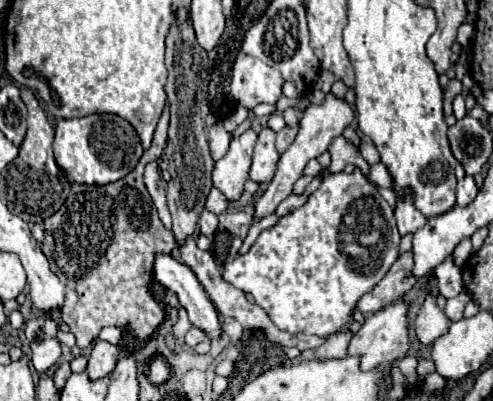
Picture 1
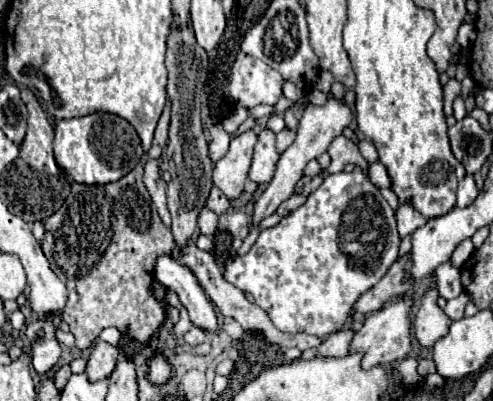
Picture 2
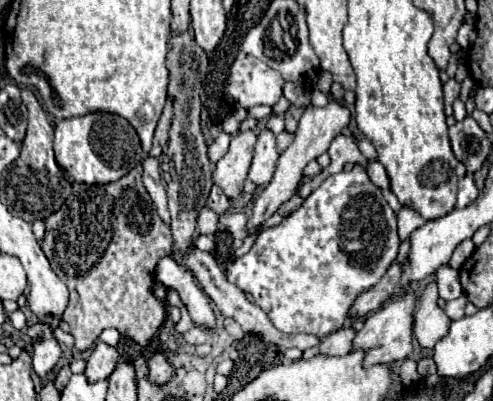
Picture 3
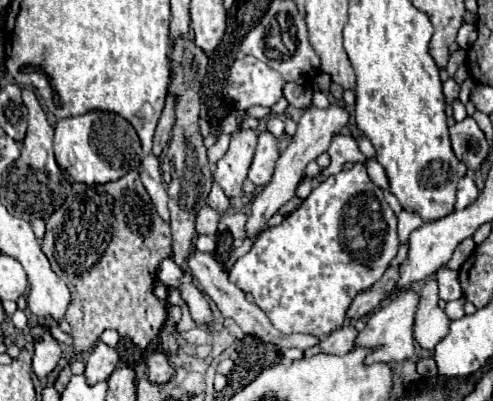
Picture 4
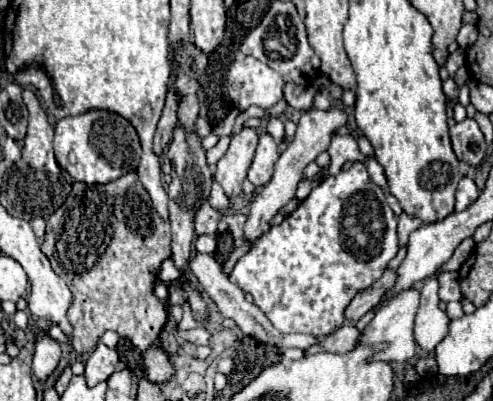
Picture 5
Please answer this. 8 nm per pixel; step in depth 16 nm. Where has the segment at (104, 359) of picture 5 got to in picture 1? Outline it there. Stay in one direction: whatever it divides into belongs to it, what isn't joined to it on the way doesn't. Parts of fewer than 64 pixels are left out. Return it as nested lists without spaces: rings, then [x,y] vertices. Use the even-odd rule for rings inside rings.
[[[98,340],[90,352],[86,372],[88,372],[90,380],[100,380],[114,370],[116,362],[118,362],[118,348],[108,342]]]

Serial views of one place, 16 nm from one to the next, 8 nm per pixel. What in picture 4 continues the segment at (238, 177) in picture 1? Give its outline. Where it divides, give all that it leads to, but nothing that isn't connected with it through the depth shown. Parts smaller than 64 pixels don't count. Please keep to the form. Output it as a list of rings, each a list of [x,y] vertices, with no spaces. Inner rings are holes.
[[[242,130],[232,136],[228,152],[218,160],[214,180],[222,186],[228,198],[242,194],[242,182],[246,180],[248,168],[254,158],[258,134],[254,130]]]

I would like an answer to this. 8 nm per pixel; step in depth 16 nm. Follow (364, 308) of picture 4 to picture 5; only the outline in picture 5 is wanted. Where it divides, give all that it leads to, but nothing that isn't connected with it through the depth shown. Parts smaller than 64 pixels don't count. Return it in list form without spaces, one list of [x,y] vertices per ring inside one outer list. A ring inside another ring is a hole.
[[[386,270],[380,280],[376,280],[370,288],[358,292],[358,294],[352,298],[352,302],[348,304],[348,308],[346,308],[346,312],[344,312],[344,318],[346,318],[346,320],[352,320],[352,322],[358,322],[370,308],[376,308],[376,306],[382,302],[384,292],[386,292],[388,288],[392,288],[394,280],[396,280],[396,272],[394,272],[394,270]]]

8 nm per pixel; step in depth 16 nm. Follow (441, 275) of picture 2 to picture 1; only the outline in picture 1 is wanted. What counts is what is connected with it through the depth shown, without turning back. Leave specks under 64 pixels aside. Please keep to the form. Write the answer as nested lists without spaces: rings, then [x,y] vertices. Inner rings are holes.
[[[452,258],[442,262],[434,270],[434,276],[436,276],[436,286],[438,286],[440,296],[454,298],[462,292],[462,274],[460,274],[460,268],[452,264]]]

